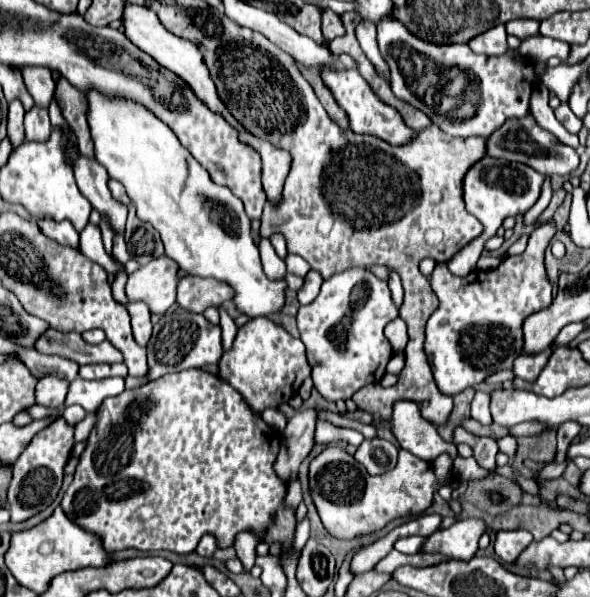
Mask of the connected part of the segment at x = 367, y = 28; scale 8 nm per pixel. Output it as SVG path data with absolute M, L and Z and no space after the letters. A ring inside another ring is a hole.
M362 21L358 27L356 27L356 37L360 41L360 47L364 51L364 55L370 59L370 63L374 65L374 69L390 81L390 69L386 65L386 61L382 59L380 55L380 49L378 49L378 43L376 43L376 25L374 23L368 23L368 21Z

